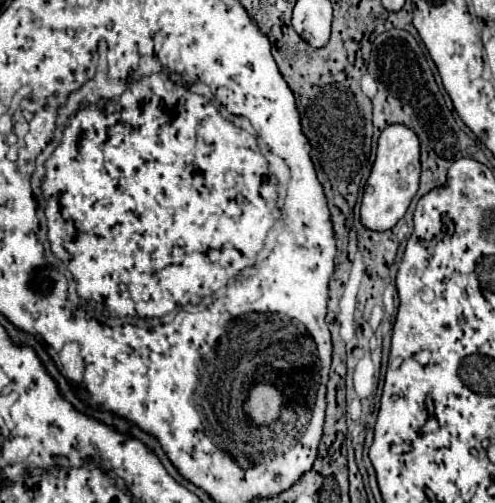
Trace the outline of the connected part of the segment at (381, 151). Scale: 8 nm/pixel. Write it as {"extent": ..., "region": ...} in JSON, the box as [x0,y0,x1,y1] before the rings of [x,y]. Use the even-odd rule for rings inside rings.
{"extent":[361,125,419,231],"region":[[[389,125],[377,143],[377,157],[361,199],[361,223],[369,231],[391,229],[405,213],[419,187],[419,141],[405,125]]]}

